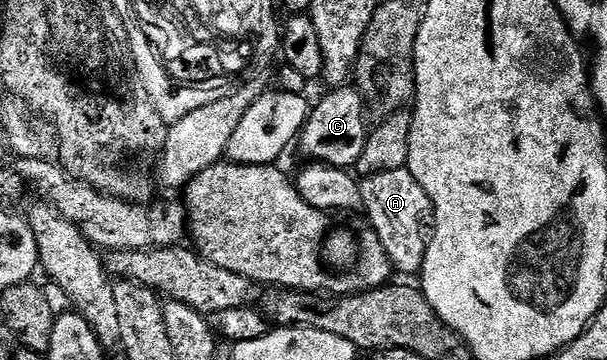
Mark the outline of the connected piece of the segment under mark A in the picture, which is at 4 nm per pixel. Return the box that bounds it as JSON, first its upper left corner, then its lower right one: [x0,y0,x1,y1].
[361,168,433,275]

